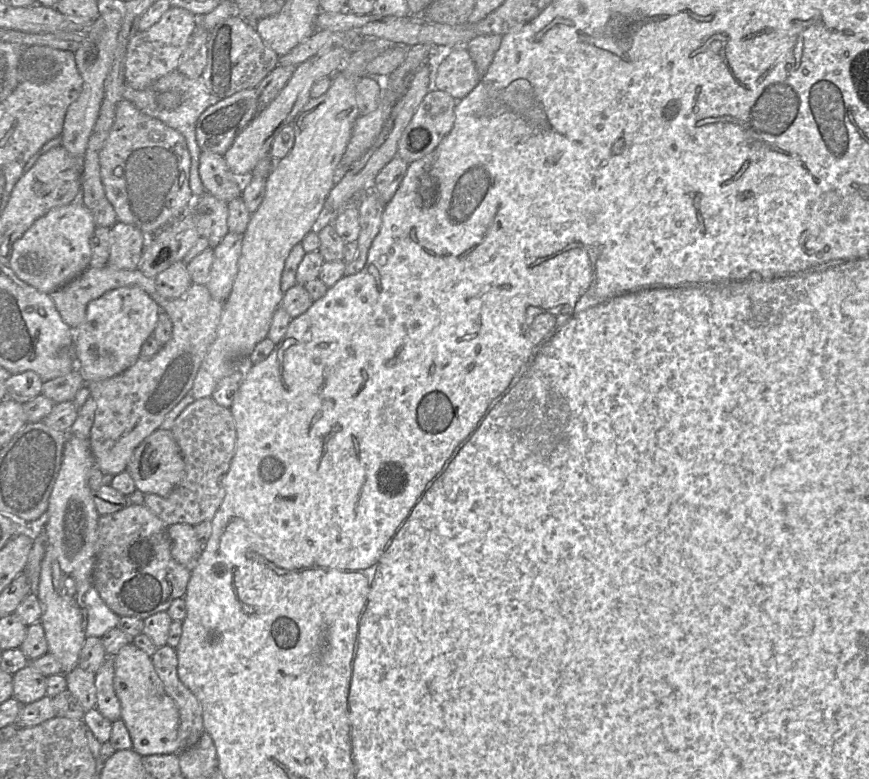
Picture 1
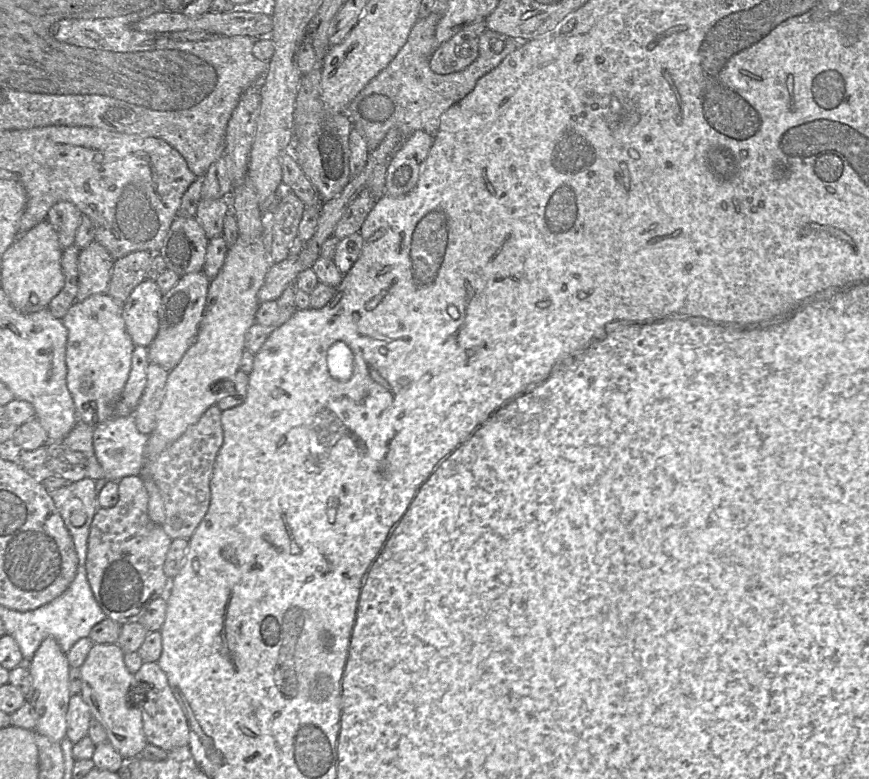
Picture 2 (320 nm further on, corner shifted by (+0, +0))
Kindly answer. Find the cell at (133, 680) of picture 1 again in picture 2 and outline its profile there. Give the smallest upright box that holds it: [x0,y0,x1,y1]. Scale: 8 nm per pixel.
[80,643,148,761]

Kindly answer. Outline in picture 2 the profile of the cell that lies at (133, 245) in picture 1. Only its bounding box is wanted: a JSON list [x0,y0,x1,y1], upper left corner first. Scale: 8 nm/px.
[77,241,114,302]

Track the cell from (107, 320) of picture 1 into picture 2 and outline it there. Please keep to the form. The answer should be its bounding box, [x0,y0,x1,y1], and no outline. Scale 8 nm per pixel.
[61,293,135,428]

